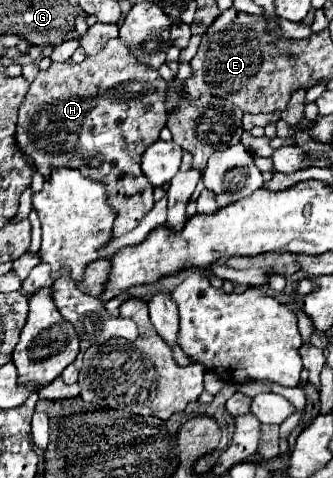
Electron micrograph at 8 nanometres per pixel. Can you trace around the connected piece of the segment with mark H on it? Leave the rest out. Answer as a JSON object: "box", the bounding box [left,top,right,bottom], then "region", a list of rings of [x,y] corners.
{"box":[18,39,168,237],"region":[[[110,39],[98,55],[86,57],[78,65],[70,61],[52,63],[48,71],[40,71],[36,75],[36,79],[30,83],[24,105],[18,111],[18,147],[28,157],[32,157],[36,171],[42,177],[50,175],[52,169],[70,167],[82,171],[82,175],[88,179],[102,181],[110,195],[110,205],[118,211],[118,217],[114,221],[114,237],[120,237],[138,227],[142,217],[154,205],[154,187],[150,187],[150,181],[146,179],[146,175],[142,175],[140,157],[150,143],[160,139],[160,131],[166,127],[166,91],[168,85],[156,69],[146,67],[146,63],[134,59],[122,39]]]}

